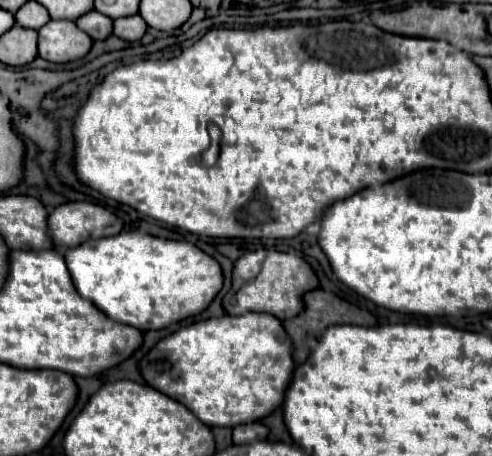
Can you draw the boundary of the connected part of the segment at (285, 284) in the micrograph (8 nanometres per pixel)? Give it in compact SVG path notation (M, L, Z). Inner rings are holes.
M255 250L235 262L233 286L231 292L223 298L223 306L229 314L267 312L279 320L287 320L303 312L303 294L315 290L317 286L319 278L301 256L277 250Z

